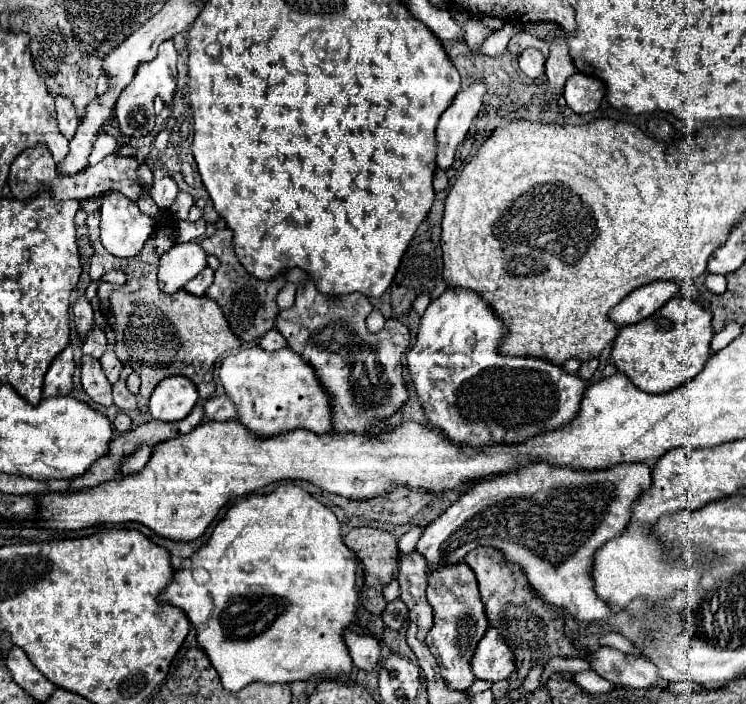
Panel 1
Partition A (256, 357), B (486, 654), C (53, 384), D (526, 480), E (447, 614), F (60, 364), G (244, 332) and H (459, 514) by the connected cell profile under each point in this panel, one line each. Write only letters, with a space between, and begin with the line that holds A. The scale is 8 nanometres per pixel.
A
B
C F
D H
E
G

